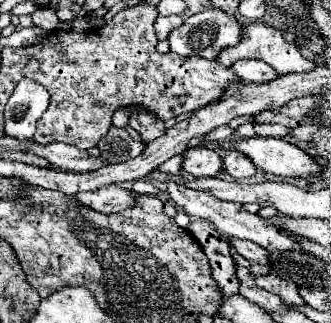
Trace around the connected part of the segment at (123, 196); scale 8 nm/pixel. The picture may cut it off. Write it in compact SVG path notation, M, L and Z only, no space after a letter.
M105 185L101 189L95 191L87 191L87 193L77 193L75 199L81 205L87 205L99 213L119 213L121 209L133 205L135 195L125 189L125 187L117 187L117 185Z

